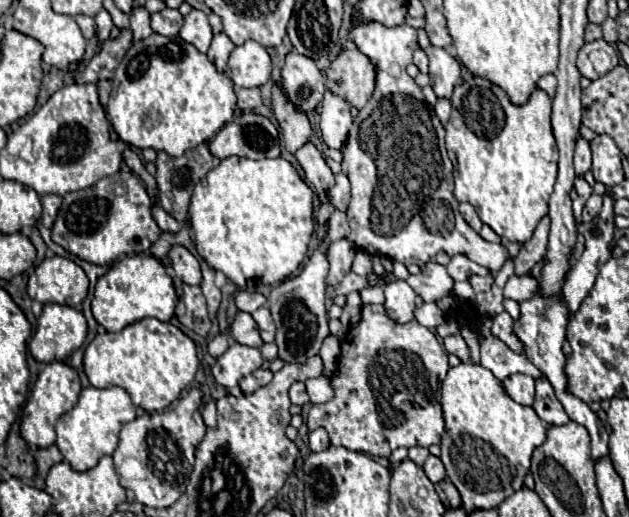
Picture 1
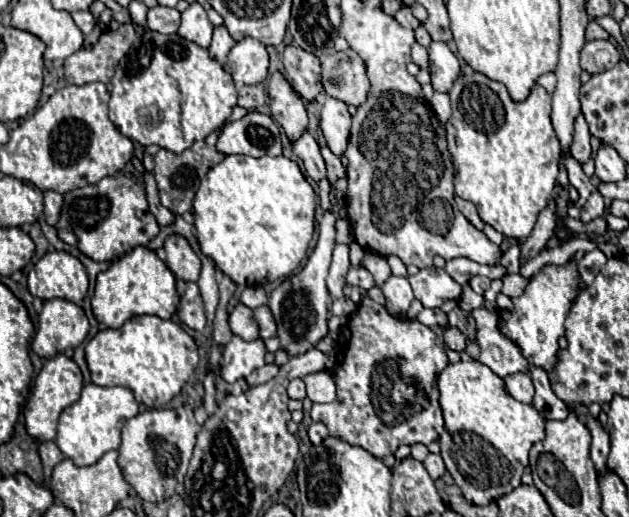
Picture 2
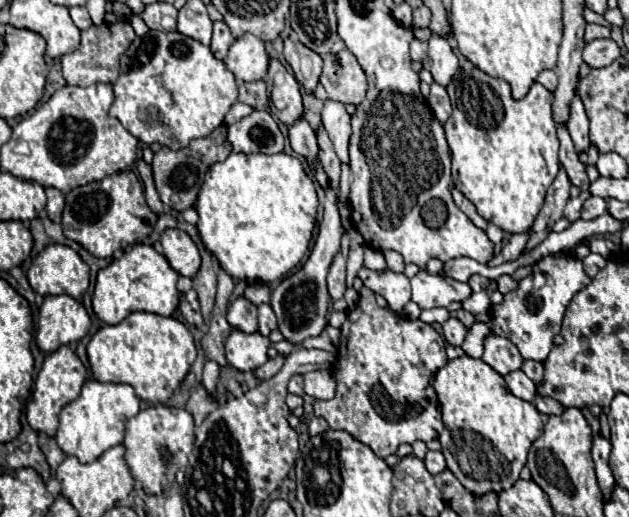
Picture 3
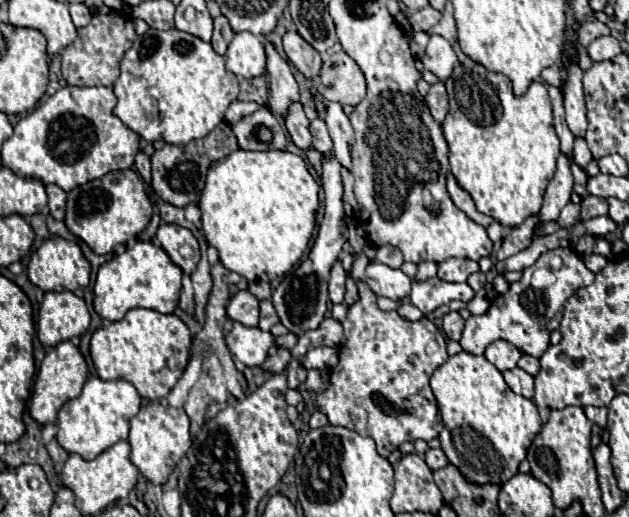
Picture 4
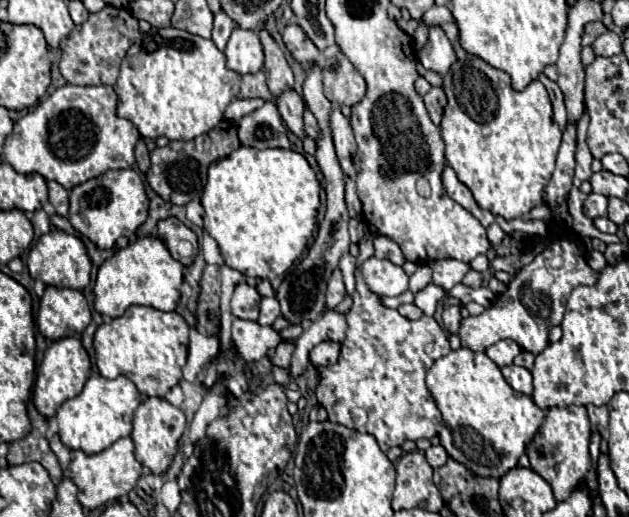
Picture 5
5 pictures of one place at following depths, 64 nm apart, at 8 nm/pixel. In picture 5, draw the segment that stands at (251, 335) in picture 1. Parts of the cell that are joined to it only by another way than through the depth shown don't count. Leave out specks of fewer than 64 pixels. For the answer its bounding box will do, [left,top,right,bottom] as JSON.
[232,284,260,320]

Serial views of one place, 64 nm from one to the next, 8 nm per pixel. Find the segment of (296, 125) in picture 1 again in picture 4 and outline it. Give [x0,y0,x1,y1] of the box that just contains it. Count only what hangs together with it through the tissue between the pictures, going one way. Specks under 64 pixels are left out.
[266,42,300,118]

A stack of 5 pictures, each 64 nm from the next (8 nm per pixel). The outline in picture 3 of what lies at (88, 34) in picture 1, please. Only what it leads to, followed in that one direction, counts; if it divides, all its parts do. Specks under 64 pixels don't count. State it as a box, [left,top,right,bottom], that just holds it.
[70,8,92,30]

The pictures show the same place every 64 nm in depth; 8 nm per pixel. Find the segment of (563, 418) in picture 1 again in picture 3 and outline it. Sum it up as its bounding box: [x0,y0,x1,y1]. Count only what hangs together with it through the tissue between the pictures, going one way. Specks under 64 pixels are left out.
[522,360,564,416]

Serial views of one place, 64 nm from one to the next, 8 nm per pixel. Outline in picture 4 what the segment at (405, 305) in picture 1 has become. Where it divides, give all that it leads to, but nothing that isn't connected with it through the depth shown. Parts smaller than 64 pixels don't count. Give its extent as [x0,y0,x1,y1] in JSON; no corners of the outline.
[364,262,412,300]

